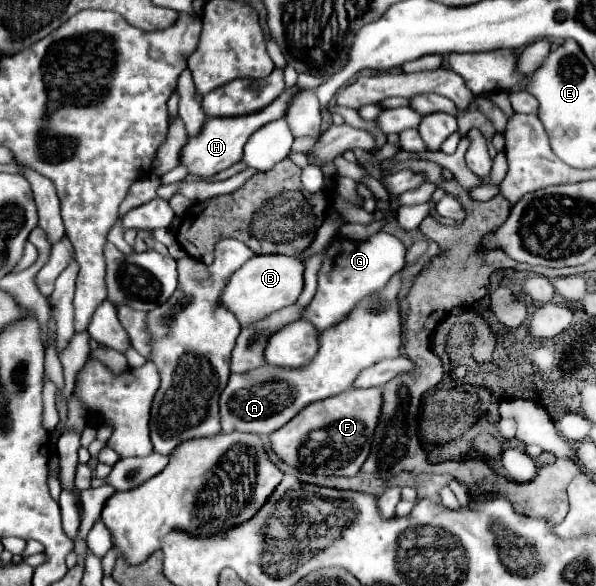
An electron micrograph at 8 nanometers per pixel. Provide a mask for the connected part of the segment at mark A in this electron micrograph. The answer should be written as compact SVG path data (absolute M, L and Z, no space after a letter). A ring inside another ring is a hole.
M394 275L392 281L378 293L366 297L352 313L346 317L342 323L326 329L318 337L318 353L308 365L302 367L272 367L272 365L262 365L250 373L240 373L240 375L230 375L230 381L226 389L220 395L220 423L222 423L222 433L232 433L232 431L242 431L242 433L256 433L256 435L270 435L272 431L280 429L284 423L288 423L300 409L314 401L322 401L328 397L334 397L342 391L348 391L356 379L356 375L374 365L380 359L386 357L398 357L400 347L402 347L402 325L400 325L400 311L396 303L396 295L400 291L400 277Z

